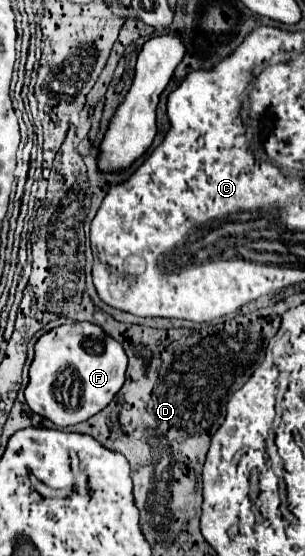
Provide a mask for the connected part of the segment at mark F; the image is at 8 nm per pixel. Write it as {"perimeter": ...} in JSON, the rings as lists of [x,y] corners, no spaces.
{"perimeter":[[[72,323],[52,329],[42,335],[36,343],[36,357],[30,367],[30,383],[26,387],[26,403],[40,417],[52,421],[58,427],[72,427],[76,423],[88,421],[92,415],[100,413],[122,389],[126,379],[126,353],[118,341],[106,337],[106,333],[92,323]]]}

